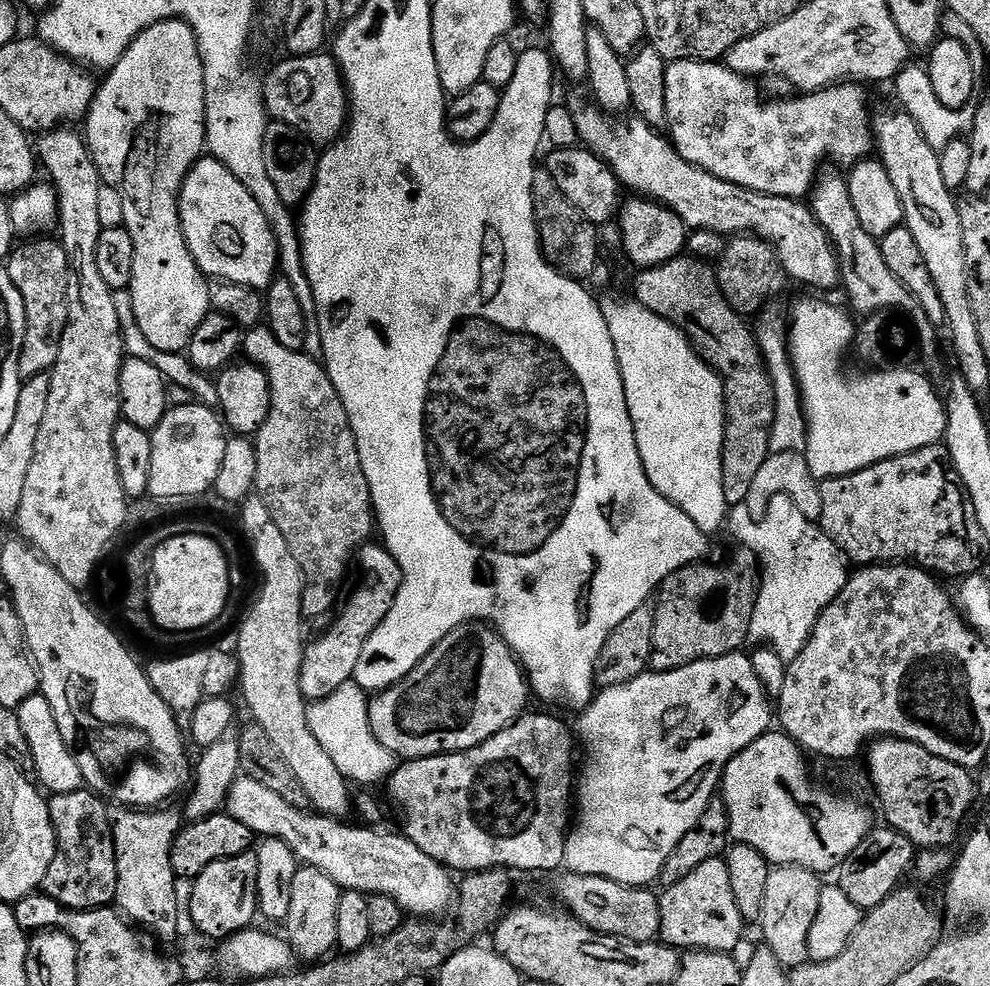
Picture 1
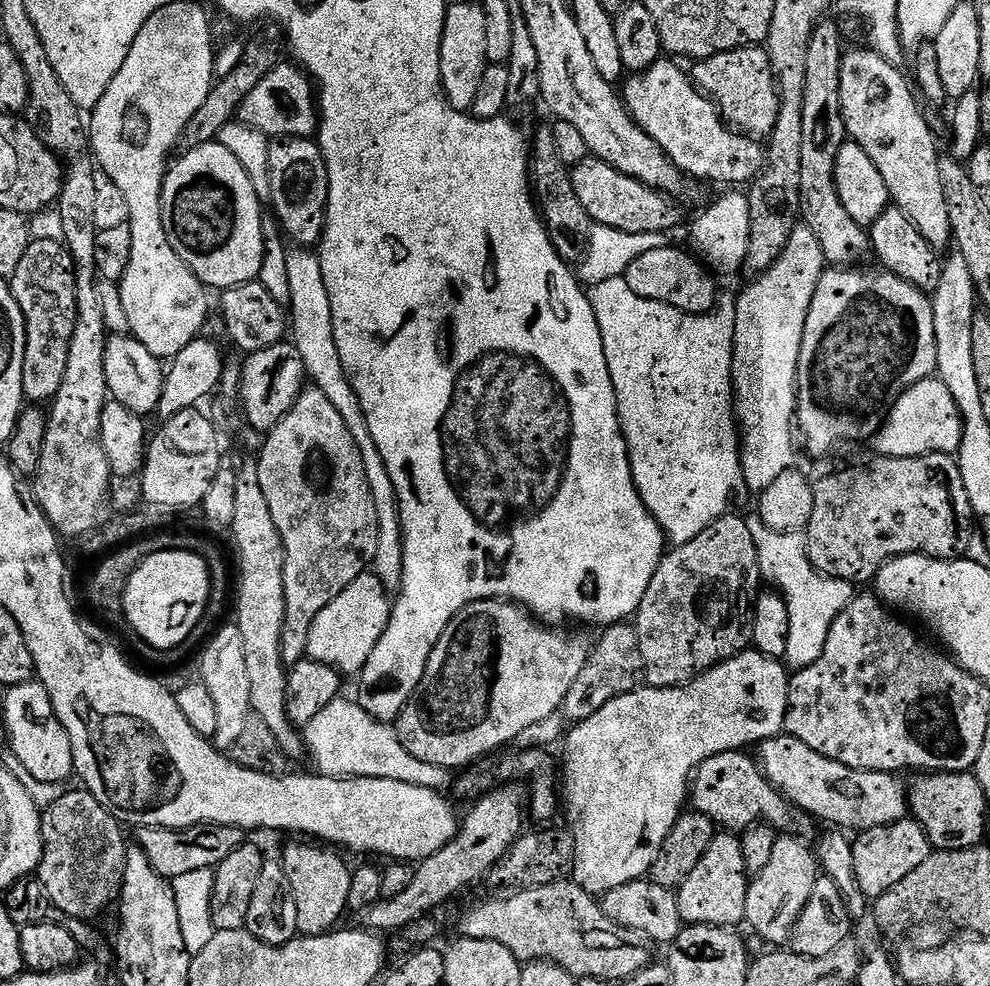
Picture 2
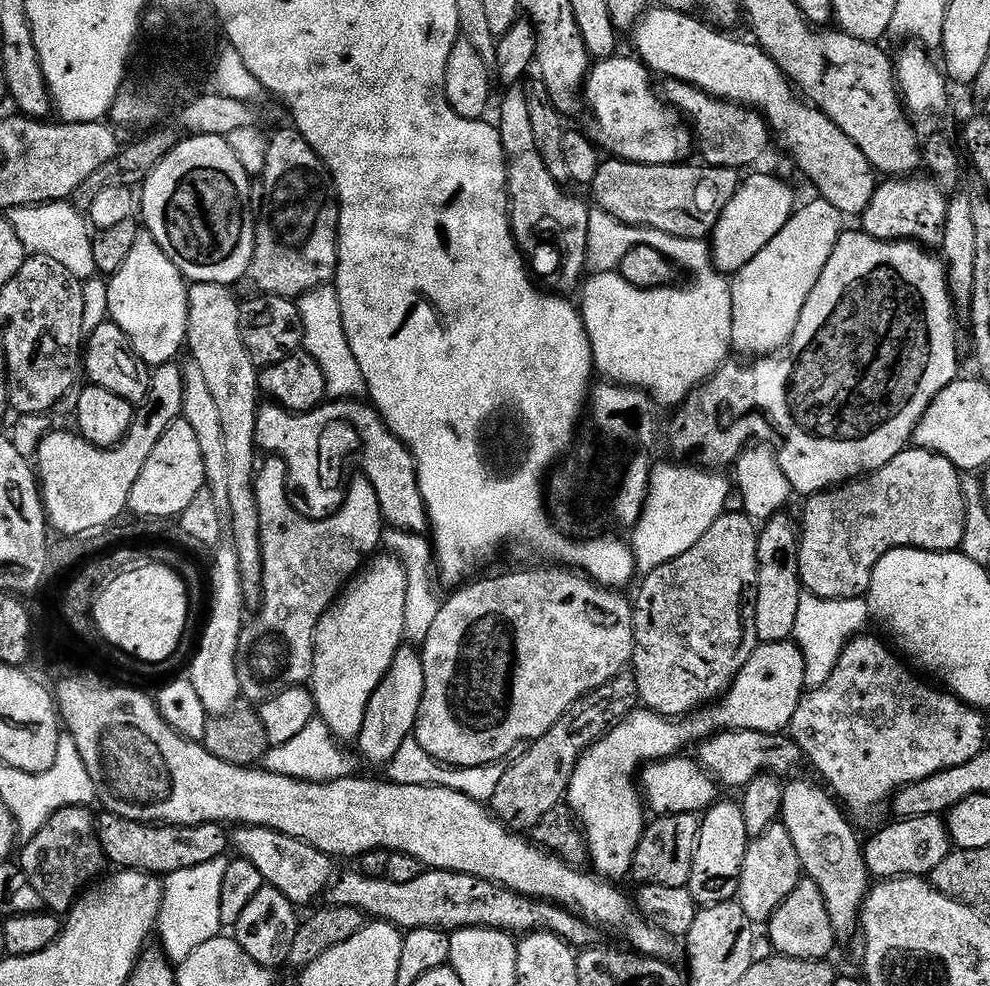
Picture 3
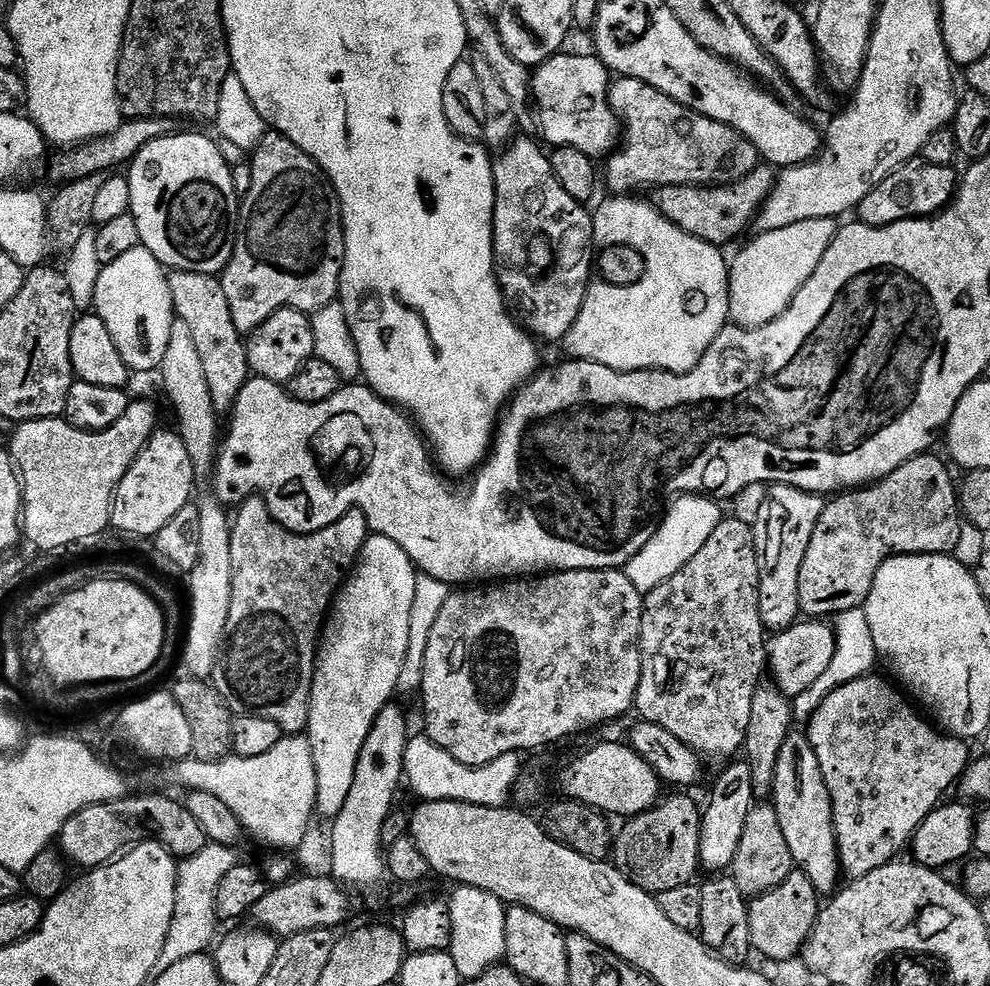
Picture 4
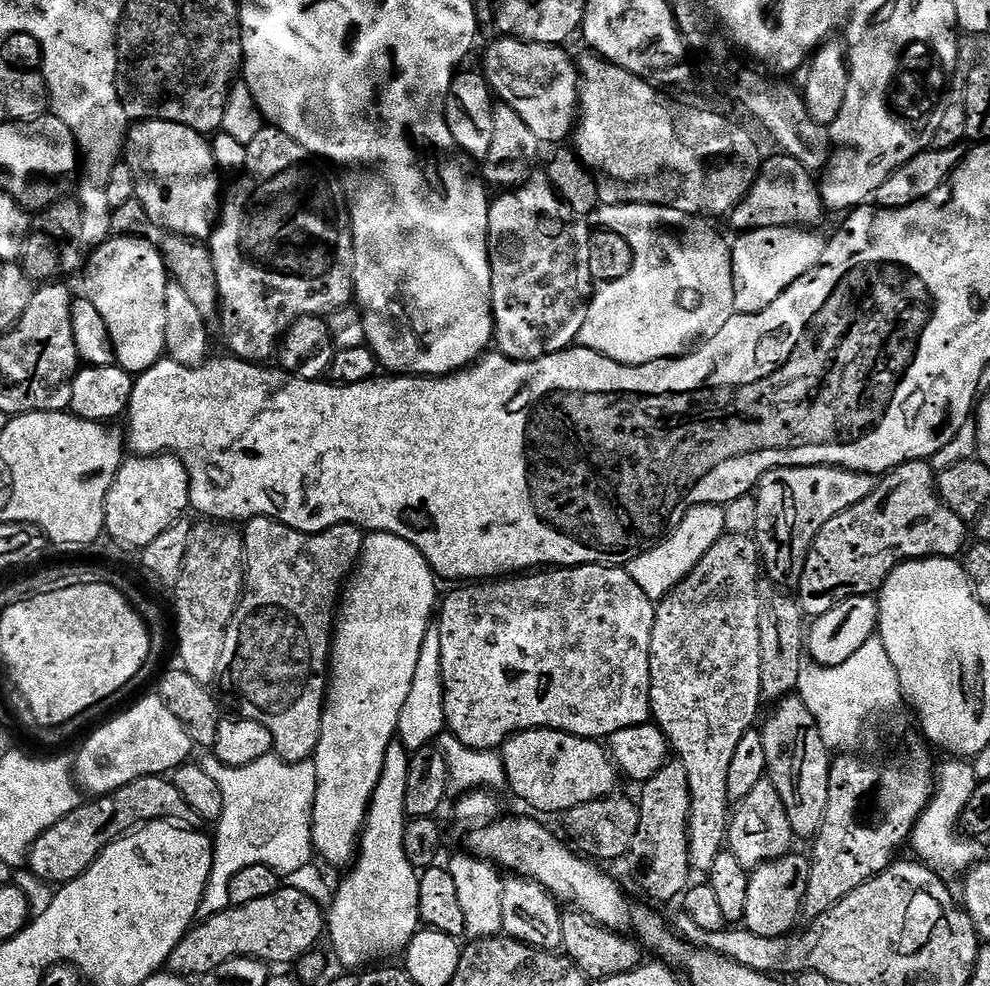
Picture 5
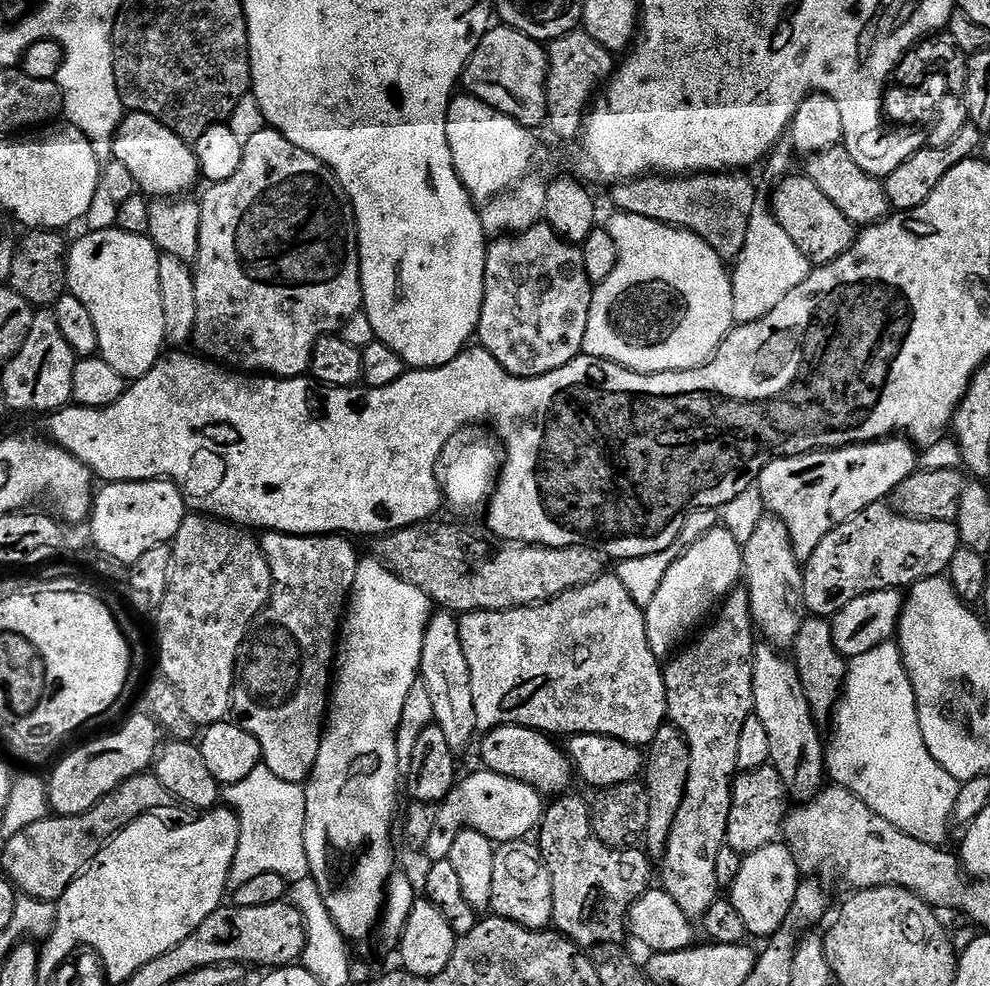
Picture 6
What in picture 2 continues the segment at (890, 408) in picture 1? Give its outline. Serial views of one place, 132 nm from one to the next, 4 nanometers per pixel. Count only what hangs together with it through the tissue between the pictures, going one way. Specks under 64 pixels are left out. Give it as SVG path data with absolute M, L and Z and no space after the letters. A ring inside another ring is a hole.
M929 378L918 382L896 399L884 425L874 437L874 443L881 457L929 456L932 452L956 454L963 436L963 422L960 419L954 395L940 379Z

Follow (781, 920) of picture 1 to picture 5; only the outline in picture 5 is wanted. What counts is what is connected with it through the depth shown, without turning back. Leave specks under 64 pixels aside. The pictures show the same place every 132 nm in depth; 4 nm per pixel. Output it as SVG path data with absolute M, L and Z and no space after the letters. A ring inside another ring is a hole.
M760 780L758 786L754 786L754 790L750 790L750 794L731 809L726 848L747 870L789 855L793 851L792 840L794 833L790 818L786 818L786 806L782 806L782 798L778 798L778 790L772 780Z

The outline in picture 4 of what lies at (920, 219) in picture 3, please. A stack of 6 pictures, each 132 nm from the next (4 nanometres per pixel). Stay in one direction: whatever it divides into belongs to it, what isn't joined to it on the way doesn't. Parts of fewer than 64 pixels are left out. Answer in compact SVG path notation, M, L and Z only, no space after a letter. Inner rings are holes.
M913 158L901 168L896 168L866 198L858 209L861 224L884 226L922 216L935 216L952 203L958 187L958 172L947 164L932 164L923 158Z

